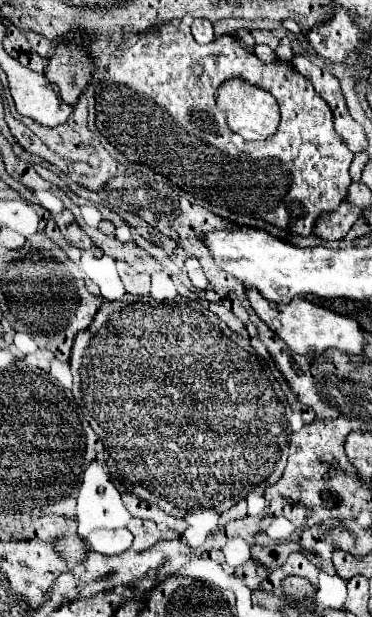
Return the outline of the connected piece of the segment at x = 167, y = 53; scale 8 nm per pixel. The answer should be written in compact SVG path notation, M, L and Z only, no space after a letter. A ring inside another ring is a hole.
M186 23L160 25L144 31L134 43L122 49L96 85L96 127L128 161L142 163L152 171L168 177L182 191L190 193L198 205L216 215L252 215L260 217L288 233L310 237L316 219L324 211L336 209L348 195L352 183L348 167L354 153L342 143L332 127L328 103L314 91L312 83L286 61L262 65L256 55L236 43L232 35L214 39L208 45L196 43ZM192 63L202 65L202 75L194 75ZM242 77L252 85L270 91L282 107L278 131L262 141L244 141L228 129L226 117L216 107L214 89L226 79Z

